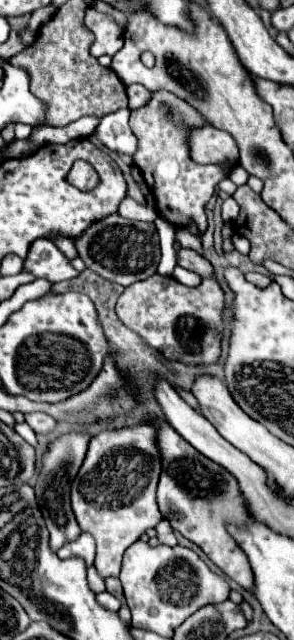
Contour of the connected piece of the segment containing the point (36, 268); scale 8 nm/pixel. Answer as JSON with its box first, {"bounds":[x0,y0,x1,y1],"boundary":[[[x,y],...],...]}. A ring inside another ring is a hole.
{"bounds":[23,239,79,283],"boundary":[[[37,239],[37,243],[33,243],[33,247],[29,249],[29,259],[25,259],[23,267],[35,277],[45,277],[53,283],[79,275],[71,261],[49,239]]]}

